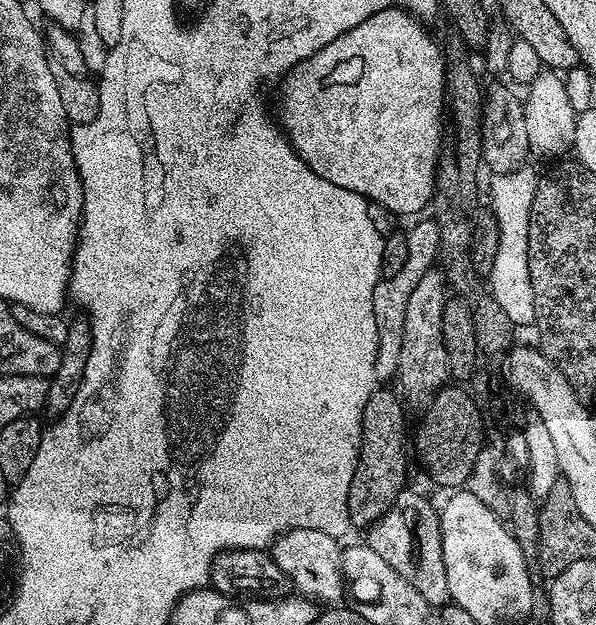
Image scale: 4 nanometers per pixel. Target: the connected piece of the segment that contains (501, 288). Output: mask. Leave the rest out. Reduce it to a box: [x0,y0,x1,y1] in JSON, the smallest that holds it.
[488,167,538,327]

